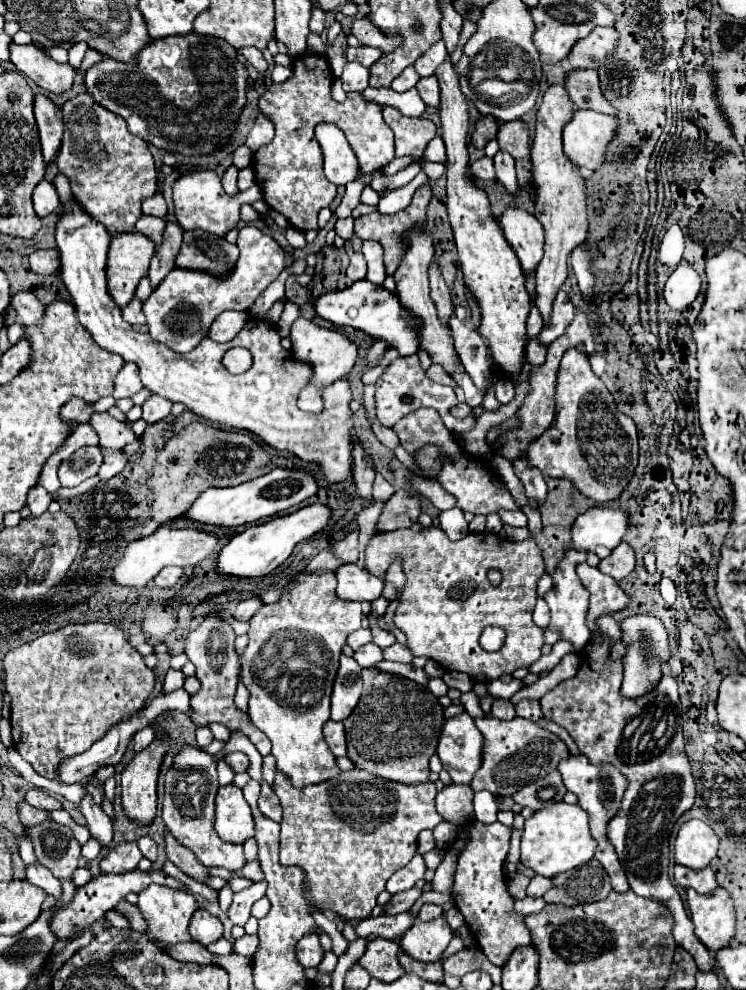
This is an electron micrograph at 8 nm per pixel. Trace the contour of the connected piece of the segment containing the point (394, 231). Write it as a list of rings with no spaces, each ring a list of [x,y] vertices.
[[[420,186],[412,198],[412,204],[398,214],[384,216],[380,212],[372,212],[368,216],[356,218],[354,232],[362,240],[376,240],[384,248],[384,268],[386,274],[392,276],[396,266],[400,264],[400,258],[404,256],[404,240],[400,240],[400,234],[408,228],[412,228],[418,222],[426,220],[426,206],[432,198],[432,192],[428,186]]]

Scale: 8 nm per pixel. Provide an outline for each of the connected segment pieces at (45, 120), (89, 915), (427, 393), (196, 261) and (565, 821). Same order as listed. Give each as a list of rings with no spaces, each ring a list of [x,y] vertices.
[[[36,94],[34,114],[36,114],[38,130],[40,130],[44,162],[52,162],[56,158],[56,150],[60,150],[60,138],[62,138],[62,126],[64,126],[62,124],[62,114],[42,94]]]
[[[132,870],[132,872],[124,872],[124,874],[100,874],[98,878],[92,878],[88,884],[76,888],[76,894],[74,894],[72,902],[68,902],[68,906],[60,906],[60,910],[56,910],[56,914],[52,916],[52,932],[56,934],[58,940],[70,938],[74,928],[88,928],[90,924],[102,920],[108,910],[114,910],[116,904],[126,898],[126,894],[130,894],[130,892],[138,894],[152,882],[156,882],[156,872]]]
[[[412,354],[412,356],[406,356],[406,358],[396,358],[376,382],[376,418],[384,426],[394,426],[402,416],[410,414],[412,410],[428,406],[428,408],[434,408],[440,414],[440,418],[442,418],[442,422],[444,422],[444,426],[448,430],[452,430],[452,432],[468,432],[468,430],[472,430],[474,424],[476,424],[476,418],[458,420],[458,418],[454,418],[450,414],[450,410],[456,404],[458,404],[458,400],[456,400],[456,394],[454,394],[454,390],[450,386],[436,384],[426,376],[426,372],[420,366],[418,354]]]
[[[204,230],[184,232],[184,242],[176,258],[176,266],[184,270],[200,270],[216,276],[232,272],[236,266],[238,246],[226,242],[226,238],[216,238]]]
[[[552,804],[544,810],[536,810],[524,822],[522,834],[522,862],[540,876],[556,876],[560,872],[572,870],[586,864],[596,850],[596,840],[588,828],[588,814],[578,804]]]

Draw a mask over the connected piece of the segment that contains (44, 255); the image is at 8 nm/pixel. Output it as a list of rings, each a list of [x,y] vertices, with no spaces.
[[[38,250],[30,256],[30,268],[36,274],[58,276],[56,270],[60,270],[60,254],[56,254],[56,250]]]

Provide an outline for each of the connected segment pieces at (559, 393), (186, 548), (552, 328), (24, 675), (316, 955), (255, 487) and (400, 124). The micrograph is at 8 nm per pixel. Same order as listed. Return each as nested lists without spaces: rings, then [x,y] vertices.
[[[566,350],[564,358],[560,362],[558,372],[558,384],[556,384],[556,418],[552,426],[530,444],[528,450],[528,462],[530,466],[542,470],[542,474],[552,478],[568,478],[582,494],[594,498],[596,502],[608,502],[624,490],[624,486],[630,482],[634,468],[638,464],[638,434],[632,418],[618,412],[612,394],[604,386],[604,382],[592,372],[588,356],[578,350]]]
[[[160,526],[150,536],[134,540],[126,546],[122,560],[112,570],[112,580],[120,586],[146,586],[166,566],[196,566],[200,560],[214,554],[214,546],[218,544],[218,540],[218,536],[200,530],[176,530]]]
[[[560,290],[556,296],[556,302],[554,302],[554,308],[552,308],[550,324],[546,328],[542,328],[542,332],[538,334],[540,344],[546,346],[546,344],[554,342],[556,336],[562,336],[562,332],[570,326],[572,318],[574,318],[574,304],[566,296],[566,292]]]
[[[92,622],[92,624],[68,624],[56,632],[50,632],[50,634],[44,634],[16,650],[10,650],[6,656],[4,656],[4,680],[6,680],[6,690],[10,692],[12,696],[12,742],[14,742],[14,748],[20,752],[20,756],[30,762],[34,766],[34,770],[44,776],[44,778],[50,778],[50,780],[58,780],[58,766],[60,762],[64,762],[66,758],[72,758],[76,754],[82,754],[86,752],[96,740],[100,740],[116,722],[120,722],[120,718],[128,716],[128,714],[134,714],[136,710],[140,710],[144,706],[144,702],[150,698],[152,690],[154,690],[154,672],[144,664],[144,658],[142,654],[138,654],[130,644],[128,644],[128,638],[126,634],[114,626],[114,624],[100,624],[100,622]]]
[[[306,934],[300,938],[300,942],[296,946],[296,960],[300,962],[300,966],[316,968],[320,964],[322,956],[324,956],[324,950],[322,950],[316,934]]]
[[[276,468],[260,478],[254,478],[250,482],[232,488],[208,488],[206,492],[200,494],[200,498],[196,498],[196,502],[188,508],[188,512],[184,512],[184,518],[210,524],[210,526],[220,526],[220,528],[236,528],[236,526],[268,520],[274,514],[280,514],[284,510],[302,504],[306,498],[314,496],[316,492],[318,486],[310,470]]]
[[[384,106],[384,120],[396,134],[396,156],[424,154],[428,142],[436,136],[434,124],[424,124],[422,118],[408,118],[390,106]]]

